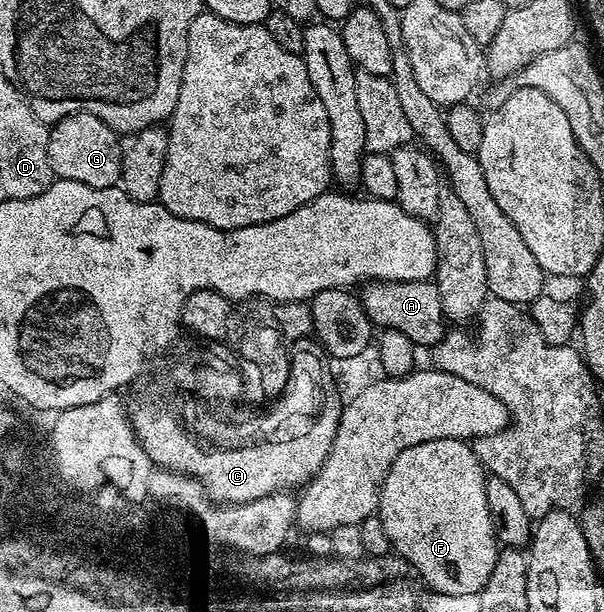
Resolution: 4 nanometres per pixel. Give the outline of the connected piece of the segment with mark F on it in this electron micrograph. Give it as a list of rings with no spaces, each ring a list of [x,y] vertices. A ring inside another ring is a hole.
[[[434,440],[433,442],[425,442],[418,444],[412,448],[406,448],[396,460],[391,464],[389,474],[383,479],[383,491],[379,493],[379,510],[377,515],[383,520],[385,532],[390,540],[390,547],[396,553],[403,556],[408,561],[410,567],[415,572],[419,571],[418,579],[424,585],[428,584],[432,588],[432,593],[441,596],[456,596],[457,594],[478,594],[485,587],[489,580],[491,572],[493,572],[494,564],[498,560],[501,548],[495,538],[493,530],[493,522],[489,514],[489,506],[485,502],[485,469],[480,464],[479,459],[475,457],[475,449],[470,443],[462,440]]]

